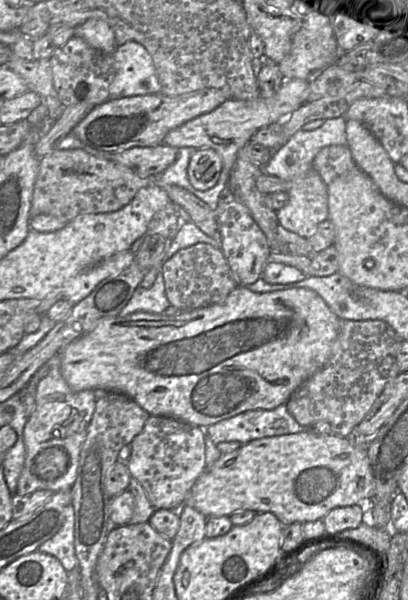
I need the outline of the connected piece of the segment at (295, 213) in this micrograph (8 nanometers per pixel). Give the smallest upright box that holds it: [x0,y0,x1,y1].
[262,116,347,238]

